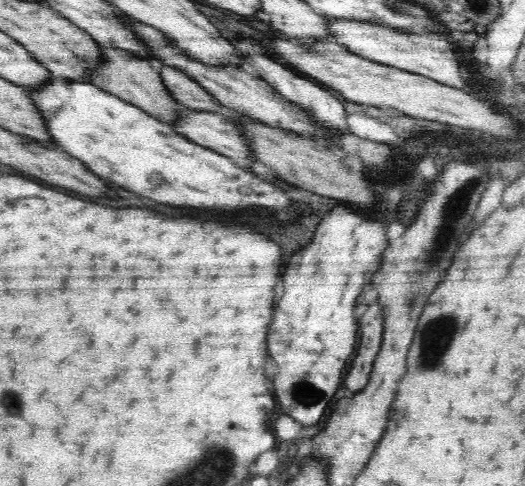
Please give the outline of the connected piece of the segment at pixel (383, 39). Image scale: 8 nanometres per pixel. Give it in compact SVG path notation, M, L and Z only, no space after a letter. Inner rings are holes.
M324 16L328 20L330 32L334 42L343 45L350 53L372 59L378 63L403 69L407 72L417 73L424 77L442 82L461 90L472 89L468 73L462 67L460 57L456 55L452 45L440 35L430 32L428 35L418 35L410 31L397 31L376 25L363 23L363 21L348 21L347 19L334 19Z

